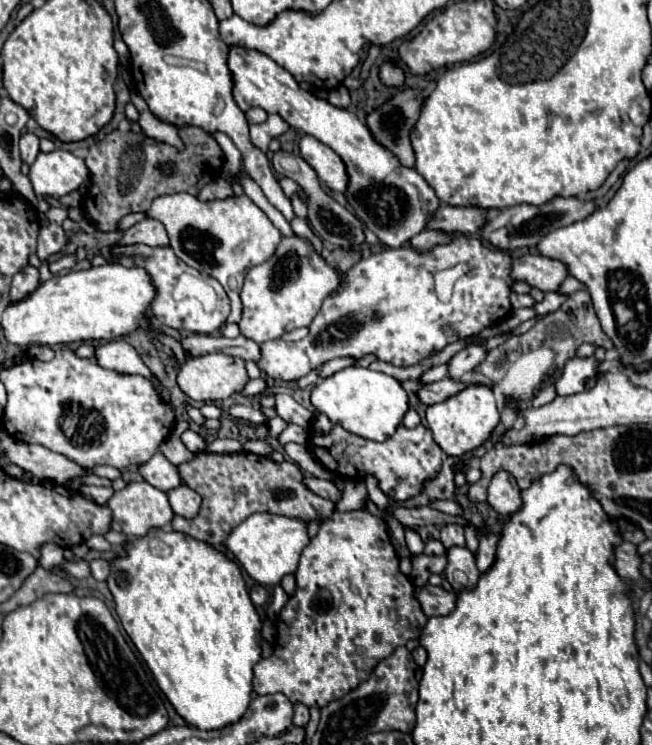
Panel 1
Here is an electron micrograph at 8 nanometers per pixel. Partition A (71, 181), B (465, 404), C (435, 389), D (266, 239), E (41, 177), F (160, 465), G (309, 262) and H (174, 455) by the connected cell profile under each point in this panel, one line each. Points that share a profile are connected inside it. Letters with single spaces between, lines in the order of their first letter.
A E
B
C
D
F
G
H

